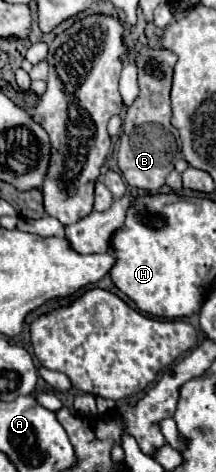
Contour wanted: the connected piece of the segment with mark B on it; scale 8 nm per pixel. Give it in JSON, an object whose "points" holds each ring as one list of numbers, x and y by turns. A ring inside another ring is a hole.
{"points":[[141,47,135,55,139,75,139,97,127,109,123,119,123,133,119,137,119,169,127,183,149,193,157,193,165,185,165,177,173,171,175,161,181,157,181,139,177,129,171,125,171,103,169,91,173,81,173,67,177,55,165,47]]}

